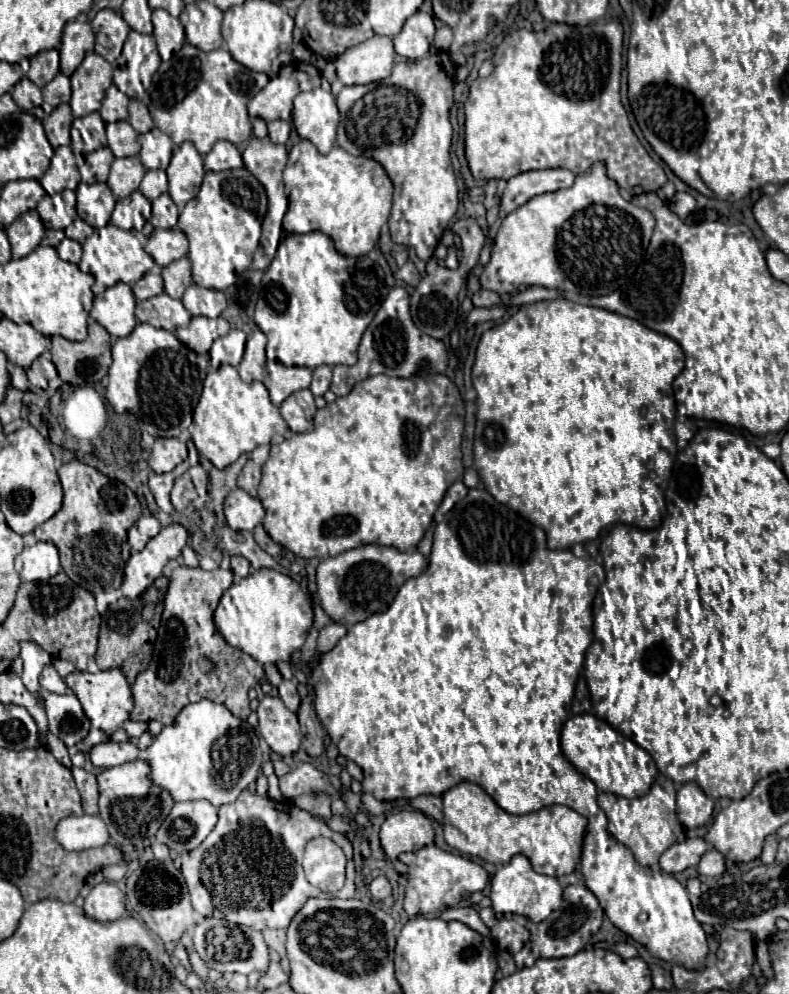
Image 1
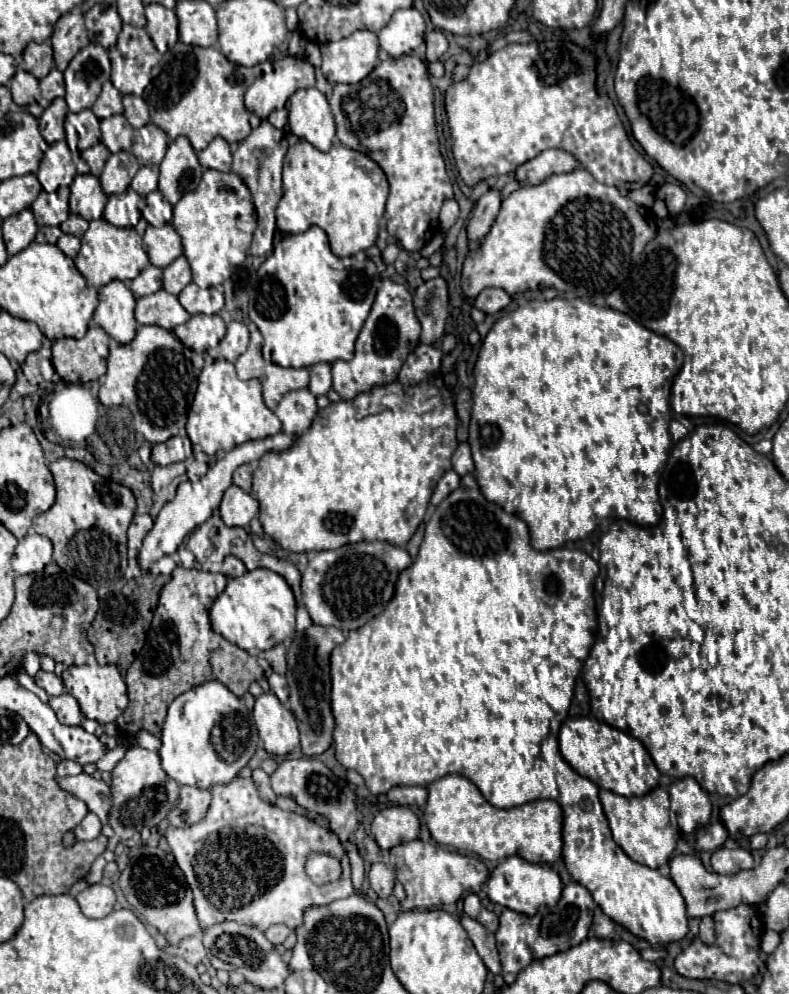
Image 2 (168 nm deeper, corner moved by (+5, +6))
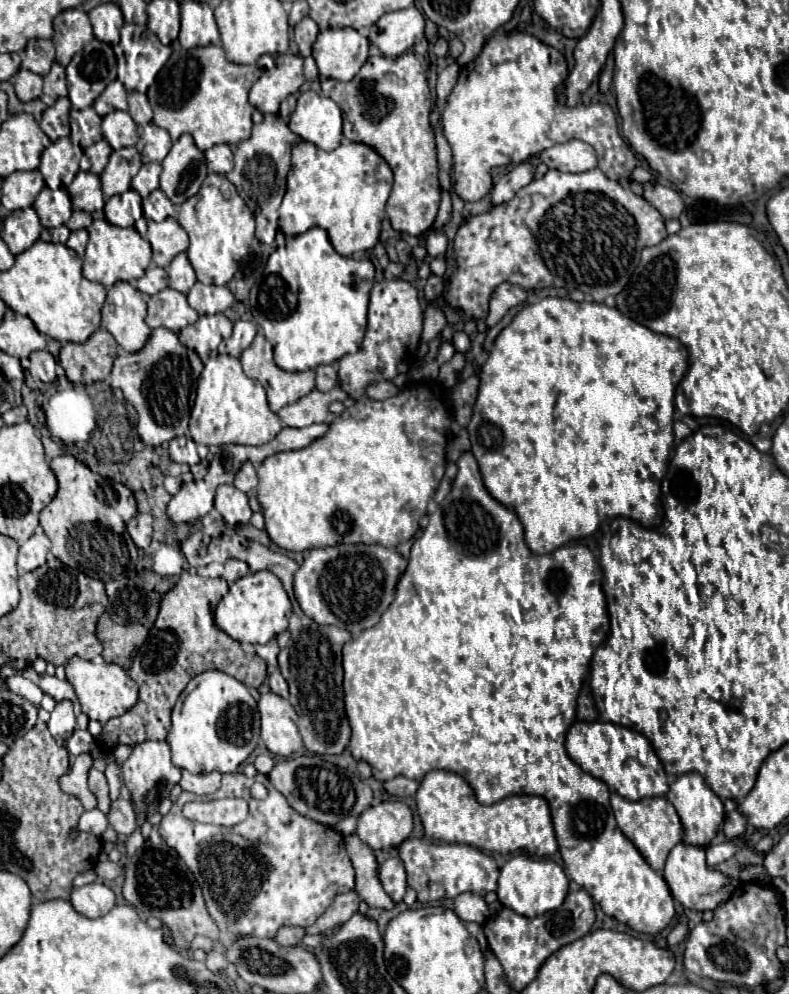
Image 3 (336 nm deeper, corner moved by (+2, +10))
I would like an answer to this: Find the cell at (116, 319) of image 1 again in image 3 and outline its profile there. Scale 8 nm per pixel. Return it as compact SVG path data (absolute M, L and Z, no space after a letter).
M116 283L108 289L102 307L102 327L108 329L116 343L128 351L140 351L150 339L152 329L146 325L146 301L130 283Z

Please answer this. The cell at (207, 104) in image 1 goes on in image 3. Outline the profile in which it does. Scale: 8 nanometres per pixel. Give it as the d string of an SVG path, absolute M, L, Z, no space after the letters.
M206 45L194 49L176 49L148 89L148 101L154 111L154 123L168 129L172 141L182 133L190 133L200 151L214 145L238 145L250 137L252 111L248 93L258 81L256 65L230 63L222 47Z

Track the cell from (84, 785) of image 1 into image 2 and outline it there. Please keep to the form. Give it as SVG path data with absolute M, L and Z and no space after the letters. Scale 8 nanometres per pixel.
M79 773L73 777L59 779L59 785L61 789L73 793L77 799L85 801L89 811L95 813L101 819L101 823L107 823L111 797L109 797L109 785L103 779L97 779L87 773Z

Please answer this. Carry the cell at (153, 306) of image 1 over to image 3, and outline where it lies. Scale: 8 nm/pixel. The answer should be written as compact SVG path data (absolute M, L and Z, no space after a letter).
M164 289L148 299L148 327L166 327L174 333L180 333L184 327L198 321L198 313L188 305L186 295L176 289Z

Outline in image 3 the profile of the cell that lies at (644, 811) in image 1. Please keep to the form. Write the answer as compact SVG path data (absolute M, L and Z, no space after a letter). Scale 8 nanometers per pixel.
M614 793L612 795L612 809L614 809L616 821L618 821L618 827L622 829L622 833L636 845L636 849L648 861L648 865L654 871L662 873L668 853L674 849L676 843L682 841L682 823L678 819L674 805L666 797L628 801L628 799Z

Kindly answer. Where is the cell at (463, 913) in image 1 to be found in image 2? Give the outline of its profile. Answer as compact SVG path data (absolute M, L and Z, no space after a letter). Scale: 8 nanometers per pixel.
M461 913L459 915L459 921L461 925L467 929L477 953L481 955L485 967L491 971L491 973L501 973L501 963L499 963L499 955L497 955L497 949L495 949L495 935L489 933L479 921L471 919L469 915Z

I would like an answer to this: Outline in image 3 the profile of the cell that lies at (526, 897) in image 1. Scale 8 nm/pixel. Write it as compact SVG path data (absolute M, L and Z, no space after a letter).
M516 855L500 869L496 893L498 893L500 903L514 909L518 915L538 917L546 911L558 909L564 903L564 899L568 895L568 877L566 877L564 869L560 865L556 865L554 861Z

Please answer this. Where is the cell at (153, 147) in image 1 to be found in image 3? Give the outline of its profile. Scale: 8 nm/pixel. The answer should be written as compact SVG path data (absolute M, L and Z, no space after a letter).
M148 123L138 127L138 135L140 135L140 141L136 143L136 149L142 155L142 163L150 163L150 161L160 163L168 155L172 147L172 139L166 129L154 123Z

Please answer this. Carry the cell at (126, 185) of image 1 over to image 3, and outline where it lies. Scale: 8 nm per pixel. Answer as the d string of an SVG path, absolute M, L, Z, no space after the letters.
M124 147L114 151L106 169L100 175L104 197L110 199L116 193L128 191L132 177L140 171L140 165L142 165L140 153L134 147Z

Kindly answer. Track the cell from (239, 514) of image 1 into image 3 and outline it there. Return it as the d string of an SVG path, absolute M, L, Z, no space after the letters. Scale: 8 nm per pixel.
M220 485L218 487L214 507L230 527L248 523L248 519L252 515L246 493L240 493L234 485Z

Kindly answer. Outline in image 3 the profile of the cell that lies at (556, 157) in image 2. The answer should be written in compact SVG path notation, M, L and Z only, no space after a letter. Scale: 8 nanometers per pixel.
M578 139L554 145L540 153L540 159L550 167L564 173L584 173L596 167L594 149Z

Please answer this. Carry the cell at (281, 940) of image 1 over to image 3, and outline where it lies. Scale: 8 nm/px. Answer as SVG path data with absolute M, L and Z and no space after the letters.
M284 927L276 935L276 941L280 945L284 945L284 947L292 947L292 945L300 945L300 941L302 941L304 935L306 935L304 927Z

